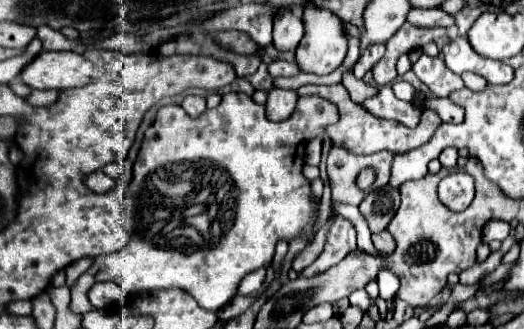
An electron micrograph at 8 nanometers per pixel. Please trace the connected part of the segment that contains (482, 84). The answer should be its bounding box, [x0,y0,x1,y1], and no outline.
[461,72,487,91]

